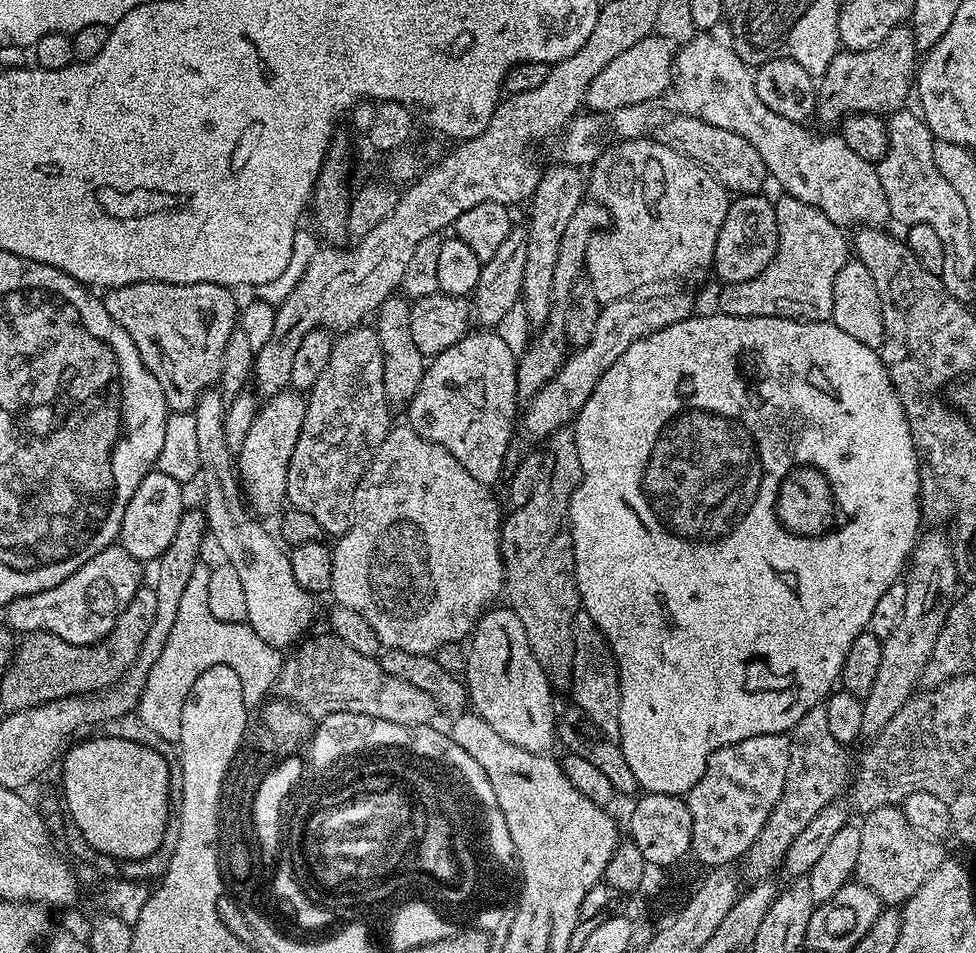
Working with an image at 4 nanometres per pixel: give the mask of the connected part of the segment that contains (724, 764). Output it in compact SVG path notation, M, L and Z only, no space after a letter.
M766 734L722 746L706 762L702 778L698 778L694 789L694 856L708 868L735 865L736 859L747 857L750 846L762 834L766 818L780 801L782 786L786 782L786 766L790 758L789 737L784 734Z

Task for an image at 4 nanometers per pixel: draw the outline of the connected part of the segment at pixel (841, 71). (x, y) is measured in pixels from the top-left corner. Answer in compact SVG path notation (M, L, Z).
M911 27L890 30L878 46L861 52L841 50L830 62L824 76L819 77L815 115L821 121L827 116L844 117L854 112L891 114L901 111L914 92L918 53Z

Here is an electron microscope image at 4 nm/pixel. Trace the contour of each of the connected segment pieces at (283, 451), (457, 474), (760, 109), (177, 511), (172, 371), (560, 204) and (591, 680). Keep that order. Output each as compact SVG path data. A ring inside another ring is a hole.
M285 390L269 397L254 418L238 453L238 472L242 477L243 495L251 511L261 517L275 517L285 507L288 498L286 474L290 470L290 458L294 454L298 434L302 430L305 403L305 397L295 390Z
M410 426L403 427L393 427L389 431L382 446L376 448L376 453L372 455L372 461L368 464L368 468L364 471L364 477L360 480L360 485L356 487L352 525L348 527L344 536L335 541L332 548L334 578L330 596L331 599L334 598L333 601L336 604L350 606L350 610L358 610L358 614L362 614L362 618L366 618L366 622L370 622L370 626L378 634L380 643L385 649L397 648L406 650L410 654L426 656L439 653L439 648L444 648L447 644L454 643L455 640L462 639L461 641L463 641L476 627L477 620L495 601L492 599L496 595L498 597L501 595L504 586L504 559L500 556L502 511L500 512L495 498L492 497L493 489L487 484L478 482L478 478L470 478L470 470L466 470L466 466L462 466L462 462L458 462L458 458L454 458L454 454L450 454L450 450L422 438Z
M698 34L688 44L679 45L674 56L672 86L666 96L666 101L672 107L669 109L681 116L700 116L702 122L710 122L710 126L722 126L722 130L734 130L734 134L742 134L742 138L746 138L746 142L750 142L750 146L762 154L762 162L766 162L769 177L773 181L776 179L787 195L820 208L822 214L830 218L830 222L844 226L887 225L890 220L888 199L876 173L876 164L858 158L858 154L846 146L844 137L839 134L819 136L804 128L808 126L803 123L782 118L782 114L774 114L774 110L767 108L762 98L758 98L753 69L725 41L723 44L714 37L712 34Z
M158 470L150 471L142 482L138 482L138 490L134 490L134 498L126 506L126 514L122 514L122 526L118 543L135 560L141 562L159 561L160 556L174 542L174 534L178 531L178 522L186 510L184 492L181 481L170 478L170 474L162 474Z
M147 280L121 288L110 288L103 293L102 299L110 318L117 320L122 326L122 330L126 330L126 334L130 334L134 346L140 352L146 370L150 370L150 374L154 374L154 378L158 378L158 382L162 386L162 394L172 412L192 412L200 400L200 395L209 391L219 381L226 342L229 341L231 332L238 328L238 304L236 306L236 300L232 296L235 296L233 289L223 288L220 284L160 284L157 280Z
M557 162L553 168L545 167L540 174L538 190L534 190L528 212L526 229L528 245L526 246L525 277L522 280L522 303L525 316L532 326L543 326L554 311L554 266L558 263L558 242L562 242L562 234L570 218L574 218L574 210L586 199L586 180L579 167Z
M584 611L577 612L572 620L574 630L574 662L572 663L572 686L570 696L576 699L576 704L600 727L599 735L609 740L619 741L620 727L618 726L618 706L620 705L620 672L616 668L616 659L612 656L612 651L608 648L608 643L604 636L594 626L594 618Z

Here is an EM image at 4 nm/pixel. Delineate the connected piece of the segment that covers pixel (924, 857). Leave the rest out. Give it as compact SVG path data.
M896 806L876 808L867 813L863 820L859 825L862 844L859 847L855 879L869 888L879 898L881 905L903 905L946 859L945 845L918 835L910 822L906 822L903 811Z

